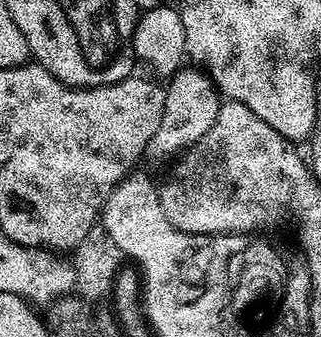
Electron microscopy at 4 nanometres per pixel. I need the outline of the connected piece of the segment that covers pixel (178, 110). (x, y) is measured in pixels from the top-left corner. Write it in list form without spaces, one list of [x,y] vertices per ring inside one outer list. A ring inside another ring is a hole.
[[[181,67],[168,78],[169,85],[167,84],[165,89],[165,106],[161,126],[159,131],[155,131],[147,150],[150,158],[152,156],[172,158],[188,149],[199,139],[203,139],[207,131],[211,131],[211,123],[215,123],[215,115],[219,115],[222,98],[208,72],[197,69]]]

